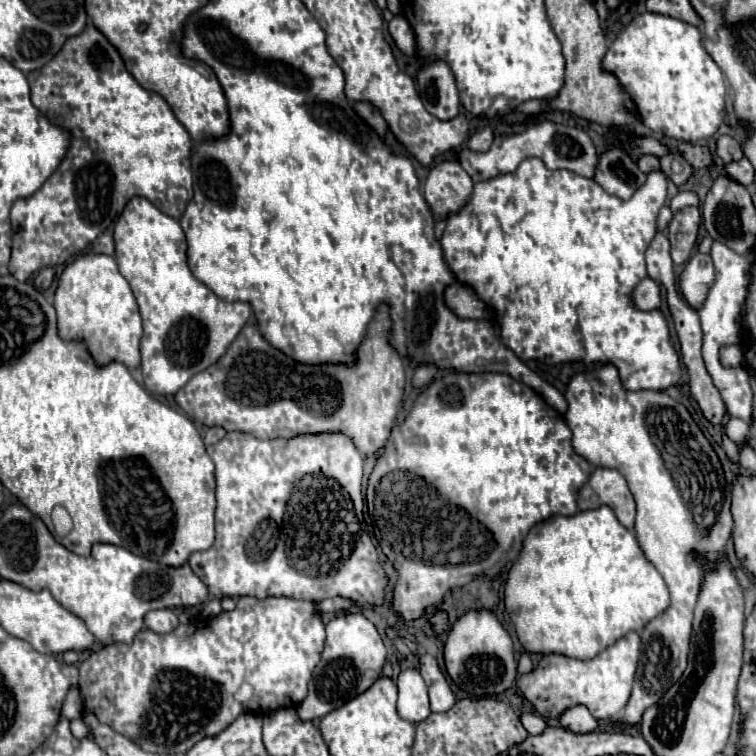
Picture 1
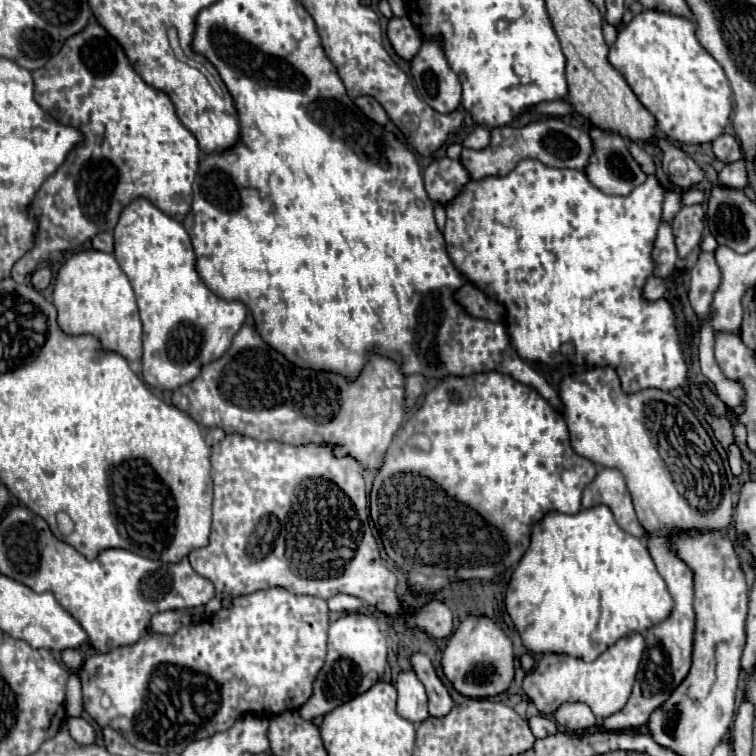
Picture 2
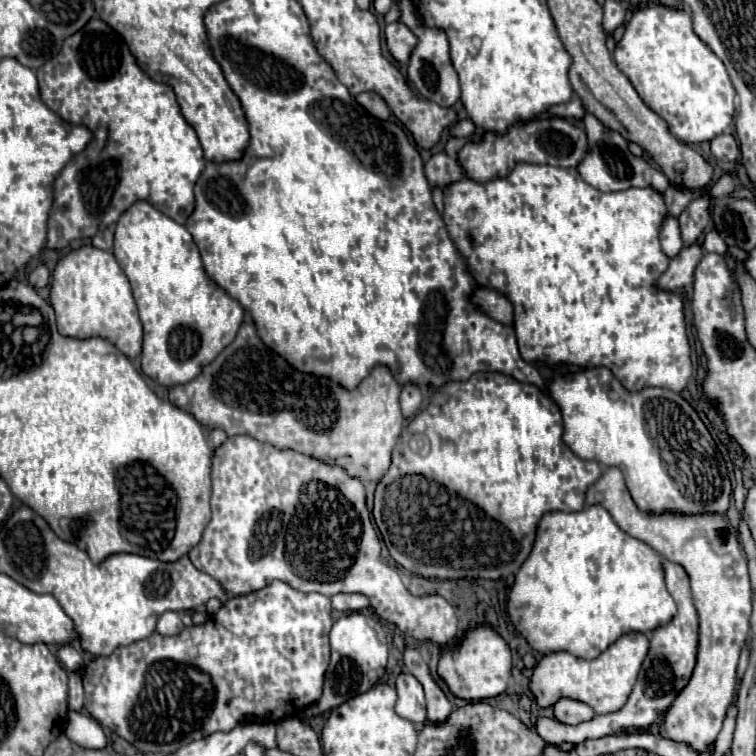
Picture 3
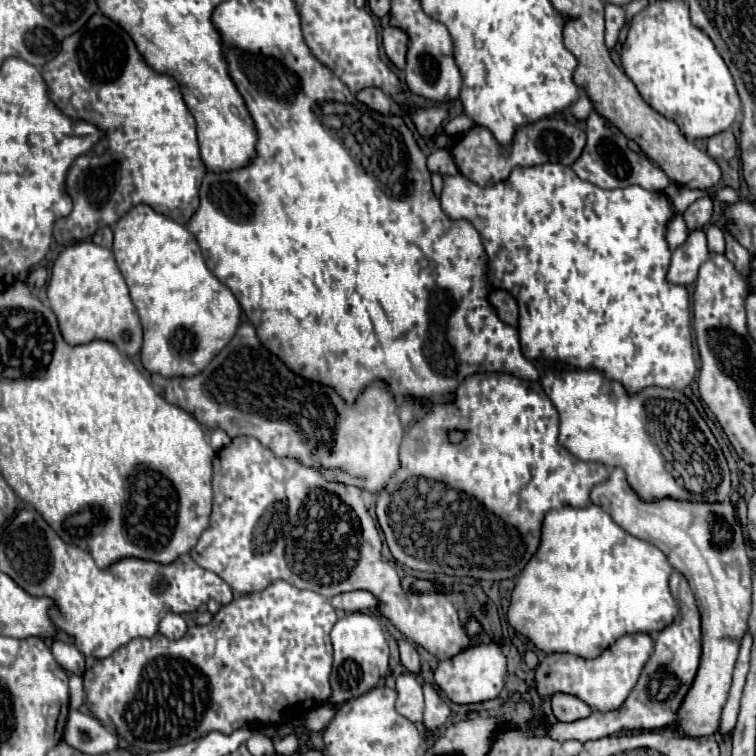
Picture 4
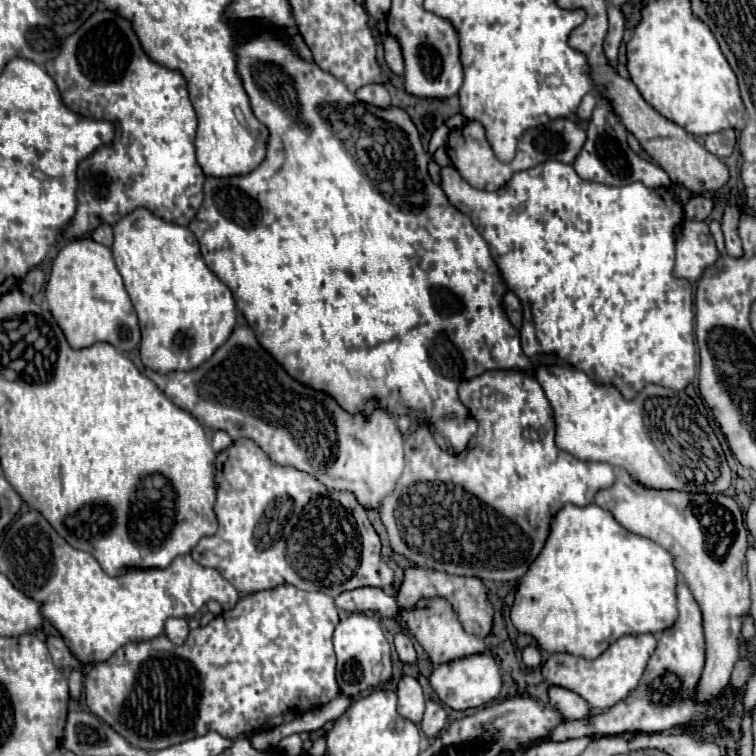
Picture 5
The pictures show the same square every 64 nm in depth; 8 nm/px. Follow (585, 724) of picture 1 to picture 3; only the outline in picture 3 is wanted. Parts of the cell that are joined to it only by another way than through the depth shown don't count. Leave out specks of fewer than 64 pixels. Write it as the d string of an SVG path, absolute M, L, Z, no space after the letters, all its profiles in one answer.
M562 698L554 704L554 716L558 722L562 724L570 724L576 726L580 722L588 722L594 718L594 710L578 700L570 700L570 698Z

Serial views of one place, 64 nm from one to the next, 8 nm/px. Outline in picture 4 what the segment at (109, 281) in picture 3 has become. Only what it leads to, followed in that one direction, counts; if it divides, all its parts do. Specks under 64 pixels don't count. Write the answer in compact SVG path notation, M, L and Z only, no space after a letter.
M80 242L64 248L52 268L48 300L68 344L76 344L76 338L106 338L128 356L140 352L140 318L132 304L126 280L108 248L96 246L94 242Z

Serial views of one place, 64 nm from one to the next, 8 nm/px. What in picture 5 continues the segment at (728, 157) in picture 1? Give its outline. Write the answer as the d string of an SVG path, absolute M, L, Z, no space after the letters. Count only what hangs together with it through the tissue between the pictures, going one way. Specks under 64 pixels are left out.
M724 130L724 132L716 132L716 134L706 136L706 150L712 152L714 156L728 158L734 152L734 146L736 146L734 130Z

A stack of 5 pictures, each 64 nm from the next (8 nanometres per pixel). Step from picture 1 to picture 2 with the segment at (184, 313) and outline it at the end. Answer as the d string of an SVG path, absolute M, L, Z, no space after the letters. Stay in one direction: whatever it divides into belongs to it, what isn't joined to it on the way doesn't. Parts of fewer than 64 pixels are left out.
M144 198L132 200L120 214L114 228L114 248L136 294L144 324L142 378L156 390L176 390L230 348L248 308L242 302L226 302L204 286L194 268L194 250L184 226Z

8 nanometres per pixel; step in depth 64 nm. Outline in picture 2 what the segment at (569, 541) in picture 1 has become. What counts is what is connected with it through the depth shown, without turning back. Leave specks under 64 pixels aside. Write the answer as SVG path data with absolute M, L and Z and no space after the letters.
M594 506L580 510L578 514L550 512L544 516L532 528L530 546L512 572L504 604L522 644L530 652L568 654L584 662L596 660L608 646L630 632L644 634L650 626L662 622L672 610L672 598L646 544L620 528L608 506Z

